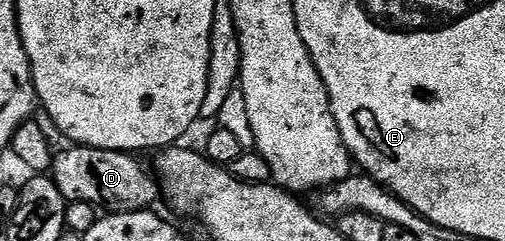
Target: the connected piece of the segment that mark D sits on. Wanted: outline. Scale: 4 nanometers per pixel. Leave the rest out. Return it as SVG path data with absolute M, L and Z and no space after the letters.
M76 144L70 145L68 147L70 150L65 150L56 155L53 160L53 164L51 167L51 177L53 182L59 188L59 192L64 196L66 203L71 202L86 202L87 204L91 204L92 206L96 206L98 208L104 208L104 206L109 206L105 208L116 208L120 213L126 214L127 212L131 212L132 210L148 210L154 204L153 201L158 201L159 198L159 190L155 185L154 175L151 173L150 167L149 170L144 166L143 163L140 162L140 157L134 156L132 153L123 151L123 150L100 150L99 148L95 148L94 146L79 146Z

